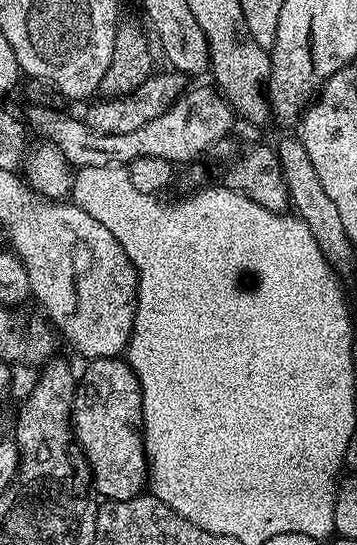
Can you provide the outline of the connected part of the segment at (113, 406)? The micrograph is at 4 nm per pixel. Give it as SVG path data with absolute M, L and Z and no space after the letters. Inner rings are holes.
M101 356L98 360L87 361L84 376L79 377L76 397L72 403L72 426L74 440L84 451L92 467L92 480L104 500L129 500L141 495L146 488L148 457L144 455L144 419L142 418L142 394L140 383L127 359L115 356Z

